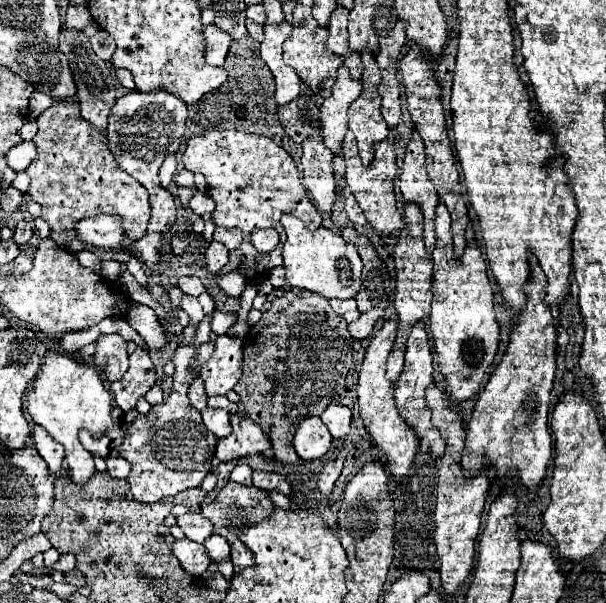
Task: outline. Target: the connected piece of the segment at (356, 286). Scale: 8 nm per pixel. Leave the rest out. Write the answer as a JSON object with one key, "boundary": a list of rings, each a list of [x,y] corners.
{"boundary":[[[282,215],[280,223],[286,231],[284,243],[284,269],[286,269],[286,283],[298,289],[308,289],[314,293],[324,295],[326,299],[350,299],[360,291],[360,273],[362,273],[362,259],[354,245],[346,243],[340,233],[318,227],[316,231],[308,231],[304,223],[294,215]]]}

